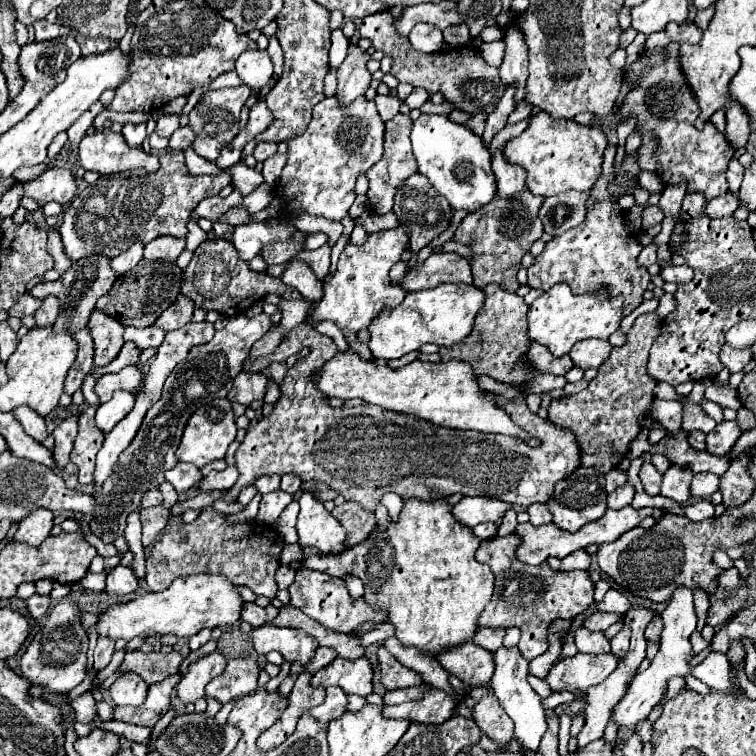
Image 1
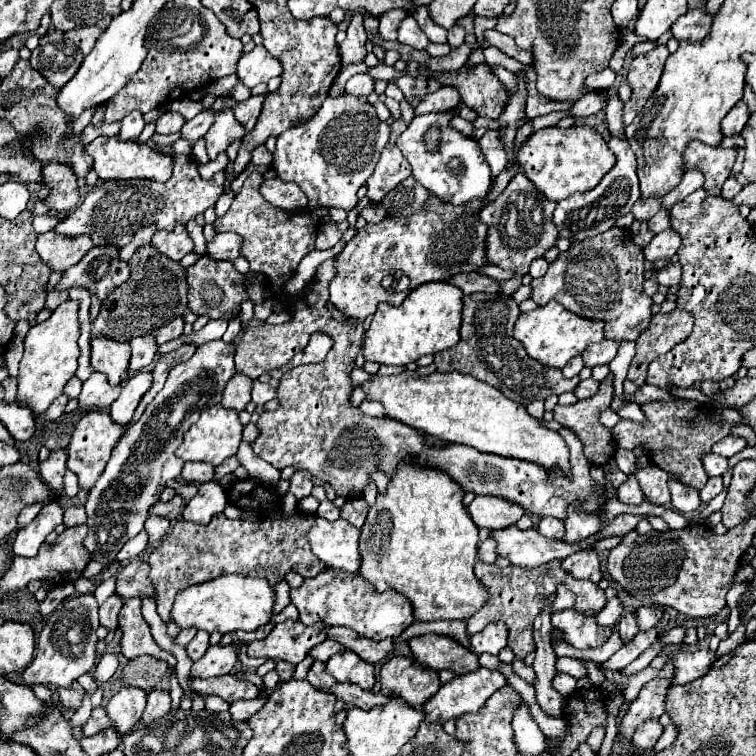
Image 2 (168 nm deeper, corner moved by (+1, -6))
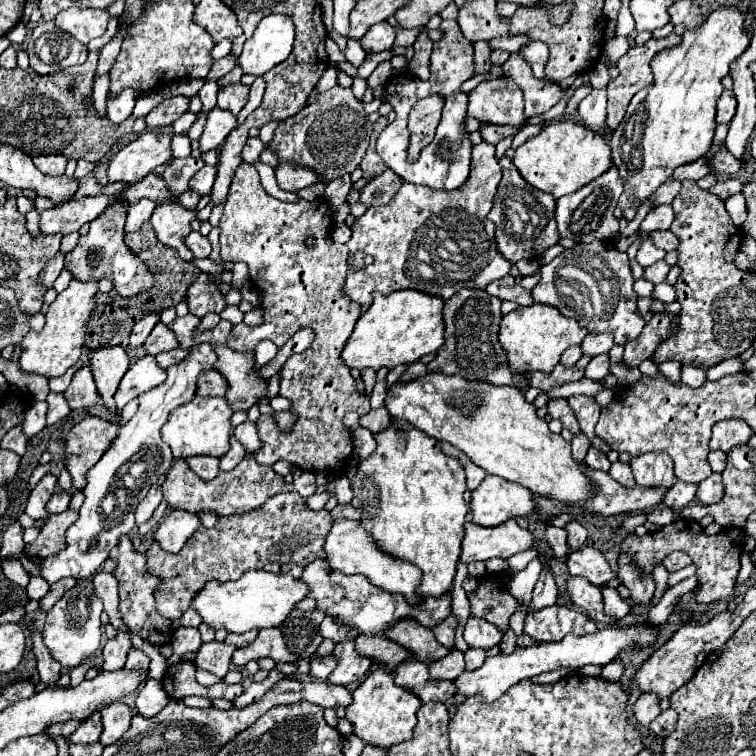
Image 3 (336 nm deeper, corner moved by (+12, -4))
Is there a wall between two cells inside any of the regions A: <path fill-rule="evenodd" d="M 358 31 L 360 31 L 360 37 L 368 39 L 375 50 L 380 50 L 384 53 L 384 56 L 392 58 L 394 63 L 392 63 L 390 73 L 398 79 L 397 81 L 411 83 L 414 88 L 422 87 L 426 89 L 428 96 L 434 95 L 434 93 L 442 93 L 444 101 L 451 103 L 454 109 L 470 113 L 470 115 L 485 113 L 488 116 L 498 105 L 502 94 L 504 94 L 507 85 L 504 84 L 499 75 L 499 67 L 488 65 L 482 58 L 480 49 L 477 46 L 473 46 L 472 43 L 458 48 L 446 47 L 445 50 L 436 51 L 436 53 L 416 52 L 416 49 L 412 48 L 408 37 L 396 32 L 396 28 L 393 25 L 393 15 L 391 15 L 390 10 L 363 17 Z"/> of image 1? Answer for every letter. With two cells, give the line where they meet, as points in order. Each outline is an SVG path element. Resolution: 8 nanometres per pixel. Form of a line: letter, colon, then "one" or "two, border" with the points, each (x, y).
A: one

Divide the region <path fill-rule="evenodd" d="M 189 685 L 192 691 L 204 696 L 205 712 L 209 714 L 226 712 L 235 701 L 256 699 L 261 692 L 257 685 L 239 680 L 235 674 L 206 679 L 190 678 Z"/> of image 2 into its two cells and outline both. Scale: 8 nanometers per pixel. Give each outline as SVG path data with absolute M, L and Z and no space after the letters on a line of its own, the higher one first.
M235 674L211 678L190 678L189 685L200 696L218 696L227 703L239 700L253 700L260 694L260 688L252 682L239 680Z
M204 696L205 699L205 712L209 714L218 714L226 712L230 708L230 704L218 696Z

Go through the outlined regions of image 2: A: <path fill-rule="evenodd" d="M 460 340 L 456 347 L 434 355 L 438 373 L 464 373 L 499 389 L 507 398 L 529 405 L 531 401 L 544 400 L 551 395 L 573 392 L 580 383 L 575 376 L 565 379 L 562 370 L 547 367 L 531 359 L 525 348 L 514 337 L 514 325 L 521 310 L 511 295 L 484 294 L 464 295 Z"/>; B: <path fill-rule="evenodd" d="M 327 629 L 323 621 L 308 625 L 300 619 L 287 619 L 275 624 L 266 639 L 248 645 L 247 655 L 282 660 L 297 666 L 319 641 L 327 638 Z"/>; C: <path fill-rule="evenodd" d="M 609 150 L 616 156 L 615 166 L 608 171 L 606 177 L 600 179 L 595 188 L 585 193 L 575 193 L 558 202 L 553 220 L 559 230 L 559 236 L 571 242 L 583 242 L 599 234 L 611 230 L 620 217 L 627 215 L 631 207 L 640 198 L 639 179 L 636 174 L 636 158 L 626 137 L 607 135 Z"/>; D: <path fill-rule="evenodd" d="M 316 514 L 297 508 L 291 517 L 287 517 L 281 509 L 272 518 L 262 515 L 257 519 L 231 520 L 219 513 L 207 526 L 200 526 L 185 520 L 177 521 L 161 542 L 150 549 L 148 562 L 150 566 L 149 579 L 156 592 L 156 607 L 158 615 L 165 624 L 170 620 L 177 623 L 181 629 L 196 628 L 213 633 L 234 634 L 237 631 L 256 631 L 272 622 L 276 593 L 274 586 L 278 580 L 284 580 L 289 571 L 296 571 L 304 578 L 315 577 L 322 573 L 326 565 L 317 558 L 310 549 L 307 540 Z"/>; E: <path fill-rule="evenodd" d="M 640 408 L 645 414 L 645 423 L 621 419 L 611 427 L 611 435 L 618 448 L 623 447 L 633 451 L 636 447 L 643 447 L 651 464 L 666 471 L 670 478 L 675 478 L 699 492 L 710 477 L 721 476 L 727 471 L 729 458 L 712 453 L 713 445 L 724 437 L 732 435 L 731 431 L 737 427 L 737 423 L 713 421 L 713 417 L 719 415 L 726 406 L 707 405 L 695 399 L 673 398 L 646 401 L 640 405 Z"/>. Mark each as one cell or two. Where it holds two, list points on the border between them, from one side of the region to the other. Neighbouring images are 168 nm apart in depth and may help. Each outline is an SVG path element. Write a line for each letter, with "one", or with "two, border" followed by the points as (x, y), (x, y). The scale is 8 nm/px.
A: one
B: one
C: one
D: two, border (273, 586), (261, 576), (222, 574), (181, 590), (176, 595), (170, 611), (172, 619)
E: two, border (711, 452), (709, 451), (701, 459), (704, 470), (710, 476)

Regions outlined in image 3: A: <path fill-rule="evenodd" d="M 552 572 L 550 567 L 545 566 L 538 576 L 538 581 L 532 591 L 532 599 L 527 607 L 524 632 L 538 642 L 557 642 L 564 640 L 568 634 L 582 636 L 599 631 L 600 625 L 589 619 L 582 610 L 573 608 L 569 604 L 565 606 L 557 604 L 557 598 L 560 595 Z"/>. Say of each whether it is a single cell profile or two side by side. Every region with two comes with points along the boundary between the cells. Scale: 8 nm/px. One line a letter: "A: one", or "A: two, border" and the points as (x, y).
A: two, border (557, 604), (542, 608), (527, 614)

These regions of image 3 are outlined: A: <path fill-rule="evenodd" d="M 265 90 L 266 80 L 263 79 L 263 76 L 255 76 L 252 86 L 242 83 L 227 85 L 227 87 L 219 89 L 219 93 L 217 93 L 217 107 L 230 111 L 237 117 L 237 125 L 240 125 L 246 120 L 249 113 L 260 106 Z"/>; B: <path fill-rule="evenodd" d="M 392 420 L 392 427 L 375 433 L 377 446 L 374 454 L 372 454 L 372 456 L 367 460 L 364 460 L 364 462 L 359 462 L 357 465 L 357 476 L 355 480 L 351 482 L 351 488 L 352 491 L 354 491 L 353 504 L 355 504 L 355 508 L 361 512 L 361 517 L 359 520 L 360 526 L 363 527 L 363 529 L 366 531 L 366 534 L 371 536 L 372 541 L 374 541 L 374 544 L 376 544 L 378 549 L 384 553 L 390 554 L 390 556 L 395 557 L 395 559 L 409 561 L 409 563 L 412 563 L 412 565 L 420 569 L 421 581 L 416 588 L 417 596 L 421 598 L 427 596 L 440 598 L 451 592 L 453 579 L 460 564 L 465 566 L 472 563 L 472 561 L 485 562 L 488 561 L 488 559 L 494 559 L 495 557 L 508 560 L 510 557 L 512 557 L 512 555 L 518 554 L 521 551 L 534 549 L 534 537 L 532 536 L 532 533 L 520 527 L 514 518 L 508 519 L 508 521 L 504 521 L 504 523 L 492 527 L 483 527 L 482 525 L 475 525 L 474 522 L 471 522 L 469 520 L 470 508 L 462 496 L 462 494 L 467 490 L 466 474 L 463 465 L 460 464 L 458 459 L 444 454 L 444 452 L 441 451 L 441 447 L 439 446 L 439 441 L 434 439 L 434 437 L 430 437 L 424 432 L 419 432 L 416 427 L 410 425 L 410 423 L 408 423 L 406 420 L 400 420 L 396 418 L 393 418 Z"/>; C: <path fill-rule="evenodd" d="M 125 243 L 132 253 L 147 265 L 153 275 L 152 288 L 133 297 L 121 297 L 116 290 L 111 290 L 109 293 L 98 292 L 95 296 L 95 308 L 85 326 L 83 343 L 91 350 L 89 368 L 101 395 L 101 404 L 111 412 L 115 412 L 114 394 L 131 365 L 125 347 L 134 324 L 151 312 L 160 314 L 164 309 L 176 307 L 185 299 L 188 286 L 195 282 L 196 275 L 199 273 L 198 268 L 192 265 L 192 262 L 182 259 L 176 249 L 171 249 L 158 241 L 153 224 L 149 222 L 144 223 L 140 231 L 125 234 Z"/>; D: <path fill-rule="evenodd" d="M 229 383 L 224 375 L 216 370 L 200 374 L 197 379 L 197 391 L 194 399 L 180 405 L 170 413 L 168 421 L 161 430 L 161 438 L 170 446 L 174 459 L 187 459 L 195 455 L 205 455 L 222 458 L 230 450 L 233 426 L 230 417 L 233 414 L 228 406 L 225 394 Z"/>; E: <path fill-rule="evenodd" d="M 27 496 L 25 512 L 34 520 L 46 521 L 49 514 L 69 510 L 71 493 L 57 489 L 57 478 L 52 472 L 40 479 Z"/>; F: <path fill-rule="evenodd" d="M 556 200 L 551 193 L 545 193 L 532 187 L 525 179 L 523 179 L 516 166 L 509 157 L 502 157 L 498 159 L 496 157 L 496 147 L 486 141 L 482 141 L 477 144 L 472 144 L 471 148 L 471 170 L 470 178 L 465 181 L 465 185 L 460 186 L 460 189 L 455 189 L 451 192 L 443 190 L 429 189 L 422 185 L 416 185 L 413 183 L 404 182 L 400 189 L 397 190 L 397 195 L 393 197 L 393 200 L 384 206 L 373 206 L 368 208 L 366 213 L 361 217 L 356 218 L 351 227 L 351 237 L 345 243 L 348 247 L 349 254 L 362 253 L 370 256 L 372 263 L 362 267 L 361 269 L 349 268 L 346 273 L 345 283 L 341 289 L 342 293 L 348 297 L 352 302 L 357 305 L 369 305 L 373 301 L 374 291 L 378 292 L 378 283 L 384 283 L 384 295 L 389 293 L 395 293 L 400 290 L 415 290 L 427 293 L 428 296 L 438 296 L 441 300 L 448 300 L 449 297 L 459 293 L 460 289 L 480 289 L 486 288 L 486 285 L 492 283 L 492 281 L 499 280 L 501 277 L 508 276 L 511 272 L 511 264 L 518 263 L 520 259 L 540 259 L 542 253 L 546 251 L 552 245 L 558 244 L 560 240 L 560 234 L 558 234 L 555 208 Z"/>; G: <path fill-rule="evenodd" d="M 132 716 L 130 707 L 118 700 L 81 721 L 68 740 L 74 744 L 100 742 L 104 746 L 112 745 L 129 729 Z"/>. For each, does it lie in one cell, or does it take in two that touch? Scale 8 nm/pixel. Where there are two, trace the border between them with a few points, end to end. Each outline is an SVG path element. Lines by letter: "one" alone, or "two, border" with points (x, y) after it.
A: two, border (249, 86), (248, 98), (239, 111), (238, 118)
B: two, border (469, 520), (463, 526), (463, 538), (460, 542), (458, 559), (460, 563)
C: two, border (125, 345), (115, 344), (91, 350)
D: two, border (196, 394), (200, 396), (221, 396), (224, 398)
E: two, border (56, 488), (46, 502), (46, 512), (48, 514)
F: two, border (499, 159), (500, 179), (486, 217), (494, 226), (494, 240), (498, 251), (511, 263)
G: two, border (99, 710), (102, 726), (99, 741)

